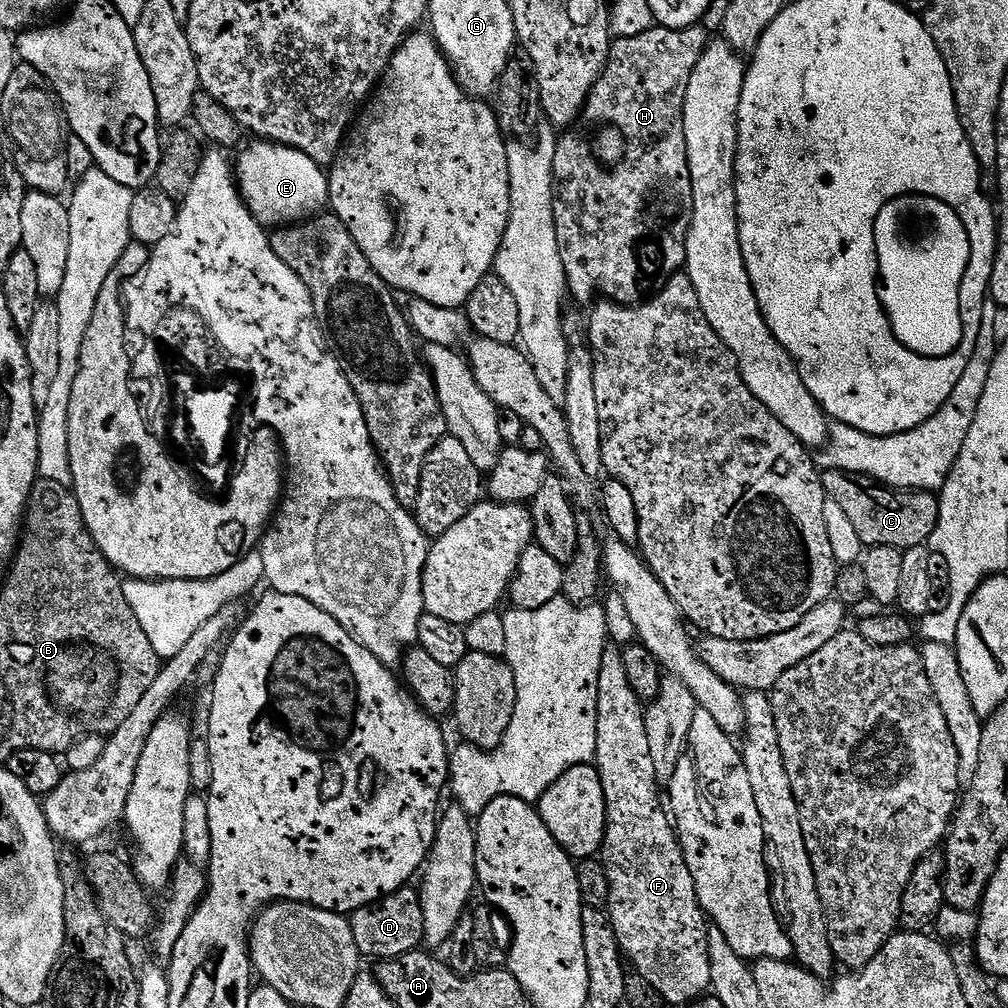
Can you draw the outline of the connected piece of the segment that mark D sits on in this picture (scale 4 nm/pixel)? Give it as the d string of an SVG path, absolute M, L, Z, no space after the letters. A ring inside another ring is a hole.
M405 886L397 892L383 896L372 904L362 906L351 913L350 923L354 942L361 957L372 959L372 962L398 958L402 954L417 951L424 944L424 927L426 914L422 914L422 898L415 887Z

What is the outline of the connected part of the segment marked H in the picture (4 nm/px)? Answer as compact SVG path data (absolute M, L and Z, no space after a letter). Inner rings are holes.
M654 26L637 36L613 39L608 64L584 103L583 119L620 129L625 141L644 155L637 164L606 170L599 160L590 158L589 145L587 148L578 137L564 134L556 141L552 205L558 250L568 279L568 292L584 304L591 305L597 298L614 300L617 304L642 304L651 300L657 289L684 268L686 238L690 234L694 206L690 166L686 159L684 103L690 74L694 74L694 66L698 66L698 58L706 47L705 41L696 40L696 31L695 27Z

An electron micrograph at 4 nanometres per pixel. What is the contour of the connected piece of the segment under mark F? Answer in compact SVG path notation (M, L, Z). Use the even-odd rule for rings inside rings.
M609 646L602 656L602 670L598 672L598 746L594 761L602 782L602 794L606 798L606 830L602 849L604 869L610 878L606 911L612 919L621 953L627 963L640 972L642 978L654 986L654 990L658 990L666 1004L680 1006L693 1003L712 987L708 949L710 920L700 906L690 866L686 866L680 838L666 811L661 785L656 782L654 762L650 759L650 738L646 738L645 707L645 701L640 700L630 686L623 651Z

